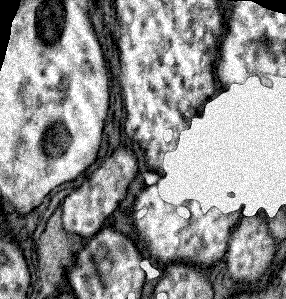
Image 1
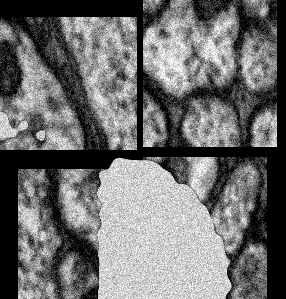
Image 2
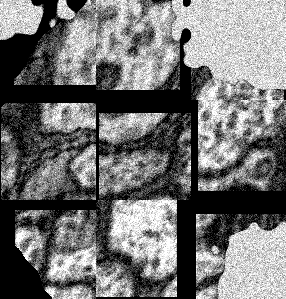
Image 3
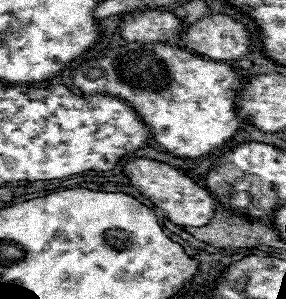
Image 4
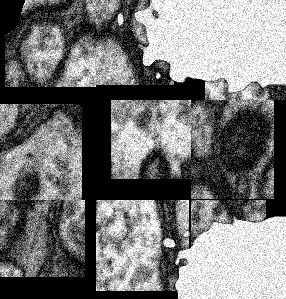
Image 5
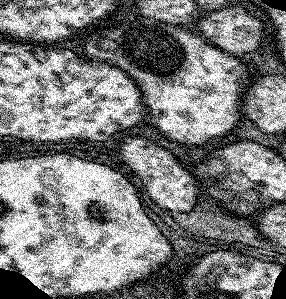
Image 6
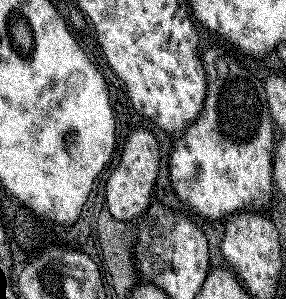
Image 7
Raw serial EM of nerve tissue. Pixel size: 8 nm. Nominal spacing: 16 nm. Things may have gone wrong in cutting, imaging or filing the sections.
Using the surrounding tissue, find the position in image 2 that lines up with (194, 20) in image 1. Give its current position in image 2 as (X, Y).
(23, 178)

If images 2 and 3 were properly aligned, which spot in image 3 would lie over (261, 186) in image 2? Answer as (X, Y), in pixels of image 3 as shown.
(157, 179)

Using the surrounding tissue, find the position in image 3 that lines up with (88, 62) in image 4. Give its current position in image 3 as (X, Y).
(273, 171)

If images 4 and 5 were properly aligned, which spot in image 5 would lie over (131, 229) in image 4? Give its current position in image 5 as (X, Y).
(16, 173)

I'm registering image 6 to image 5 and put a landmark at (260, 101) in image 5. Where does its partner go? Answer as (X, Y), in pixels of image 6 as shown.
(190, 69)

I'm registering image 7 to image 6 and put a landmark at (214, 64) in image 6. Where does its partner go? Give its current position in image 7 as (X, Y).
(256, 169)

